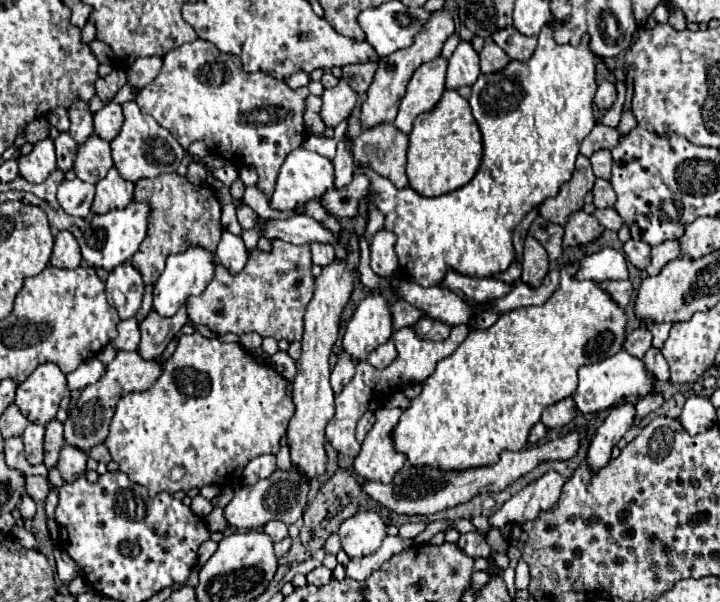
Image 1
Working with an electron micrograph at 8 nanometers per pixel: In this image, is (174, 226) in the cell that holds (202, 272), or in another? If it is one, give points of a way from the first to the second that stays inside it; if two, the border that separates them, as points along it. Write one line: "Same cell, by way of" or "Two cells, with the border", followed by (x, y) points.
Two cells, with the border (153, 285), (164, 271), (168, 256), (185, 252), (185, 249), (193, 248), (195, 245), (200, 245), (200, 248), (205, 248), (215, 253)

